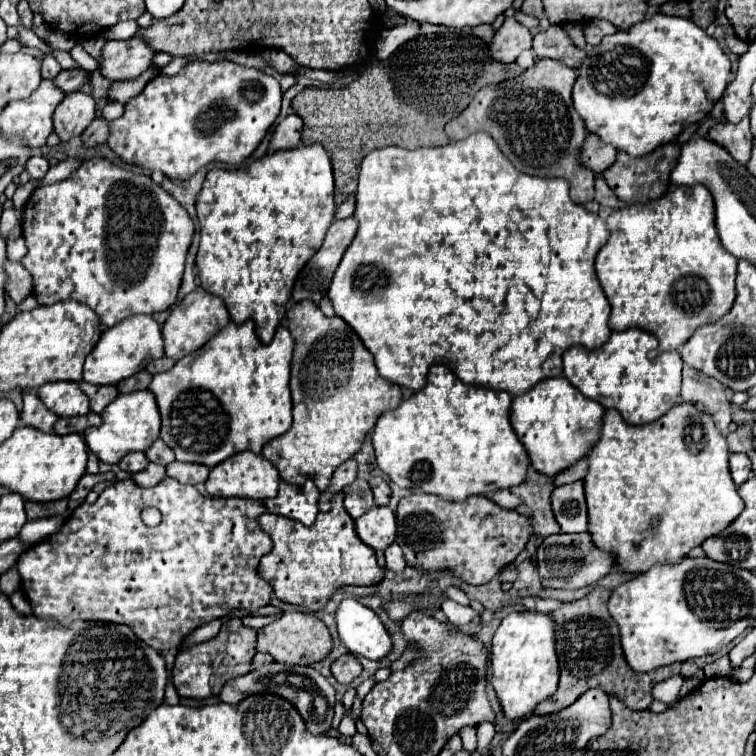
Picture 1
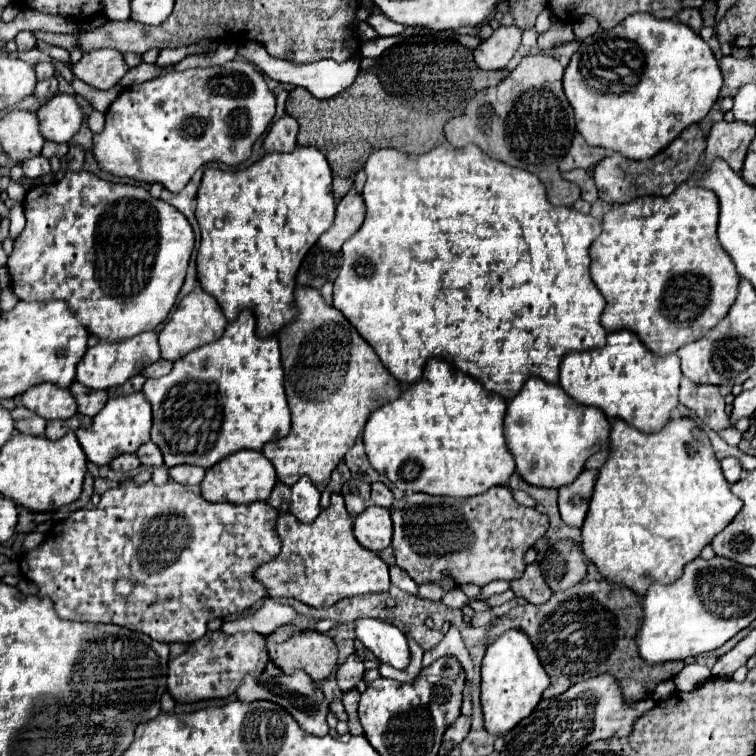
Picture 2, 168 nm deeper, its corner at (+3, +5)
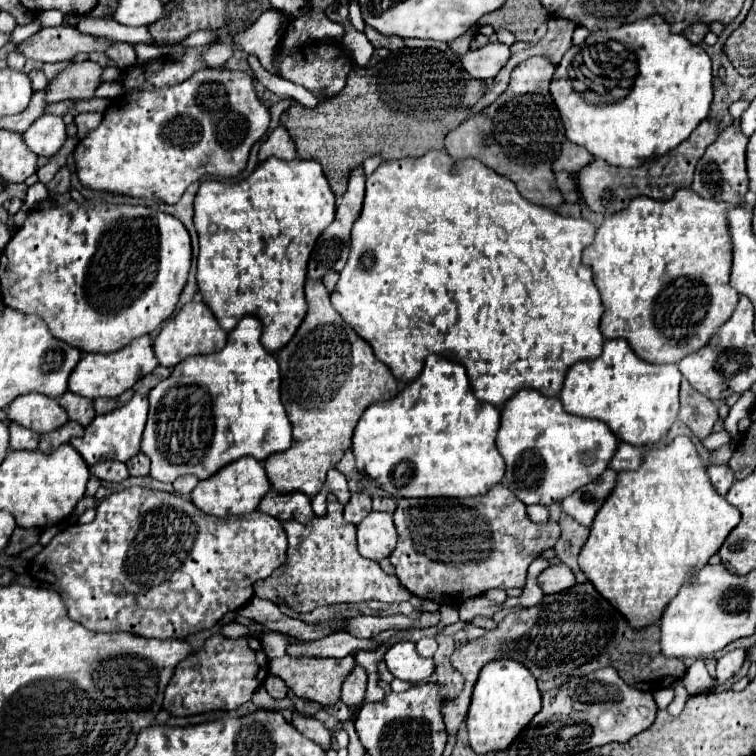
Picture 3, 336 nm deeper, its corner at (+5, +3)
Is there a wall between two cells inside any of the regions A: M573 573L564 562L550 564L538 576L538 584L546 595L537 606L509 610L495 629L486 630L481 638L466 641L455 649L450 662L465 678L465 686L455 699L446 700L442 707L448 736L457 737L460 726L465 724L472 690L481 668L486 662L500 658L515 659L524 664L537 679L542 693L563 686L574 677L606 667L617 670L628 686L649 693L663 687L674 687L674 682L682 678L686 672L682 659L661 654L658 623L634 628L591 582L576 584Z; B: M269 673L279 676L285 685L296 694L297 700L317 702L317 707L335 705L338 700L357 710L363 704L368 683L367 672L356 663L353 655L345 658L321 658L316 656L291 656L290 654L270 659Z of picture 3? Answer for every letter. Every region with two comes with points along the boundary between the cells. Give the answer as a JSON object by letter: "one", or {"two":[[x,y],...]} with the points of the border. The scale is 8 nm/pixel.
{"A":{"two":[[576,584],[562,591],[546,595]]},"B":{"two":[[356,663],[340,685],[340,699]]}}

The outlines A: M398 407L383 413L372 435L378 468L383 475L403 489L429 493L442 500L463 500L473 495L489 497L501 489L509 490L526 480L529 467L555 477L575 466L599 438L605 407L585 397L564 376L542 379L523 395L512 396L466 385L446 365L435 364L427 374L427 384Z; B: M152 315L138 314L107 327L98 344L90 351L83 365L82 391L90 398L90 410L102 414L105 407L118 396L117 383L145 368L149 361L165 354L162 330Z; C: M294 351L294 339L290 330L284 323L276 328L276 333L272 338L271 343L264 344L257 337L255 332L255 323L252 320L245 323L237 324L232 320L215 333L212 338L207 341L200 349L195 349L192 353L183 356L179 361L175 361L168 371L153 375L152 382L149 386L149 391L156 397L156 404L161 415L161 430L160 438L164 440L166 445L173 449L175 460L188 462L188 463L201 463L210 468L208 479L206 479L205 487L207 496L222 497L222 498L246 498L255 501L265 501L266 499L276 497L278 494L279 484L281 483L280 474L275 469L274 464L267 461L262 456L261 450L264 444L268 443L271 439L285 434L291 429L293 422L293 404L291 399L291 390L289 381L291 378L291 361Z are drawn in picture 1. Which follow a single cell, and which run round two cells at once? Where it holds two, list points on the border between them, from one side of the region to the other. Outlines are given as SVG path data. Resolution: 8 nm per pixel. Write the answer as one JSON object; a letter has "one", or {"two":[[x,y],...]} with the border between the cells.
{"A":{"two":[[513,396],[510,404],[509,420],[515,434],[523,444],[531,465]]},"B":{"two":[[82,380],[92,384],[116,385]]},"C":{"two":[[260,454],[252,450],[241,450],[231,454],[210,468]]}}

